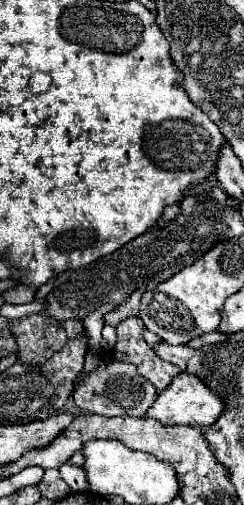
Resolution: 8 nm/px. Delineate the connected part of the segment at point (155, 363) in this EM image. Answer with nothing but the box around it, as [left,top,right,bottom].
[108,317,180,391]

